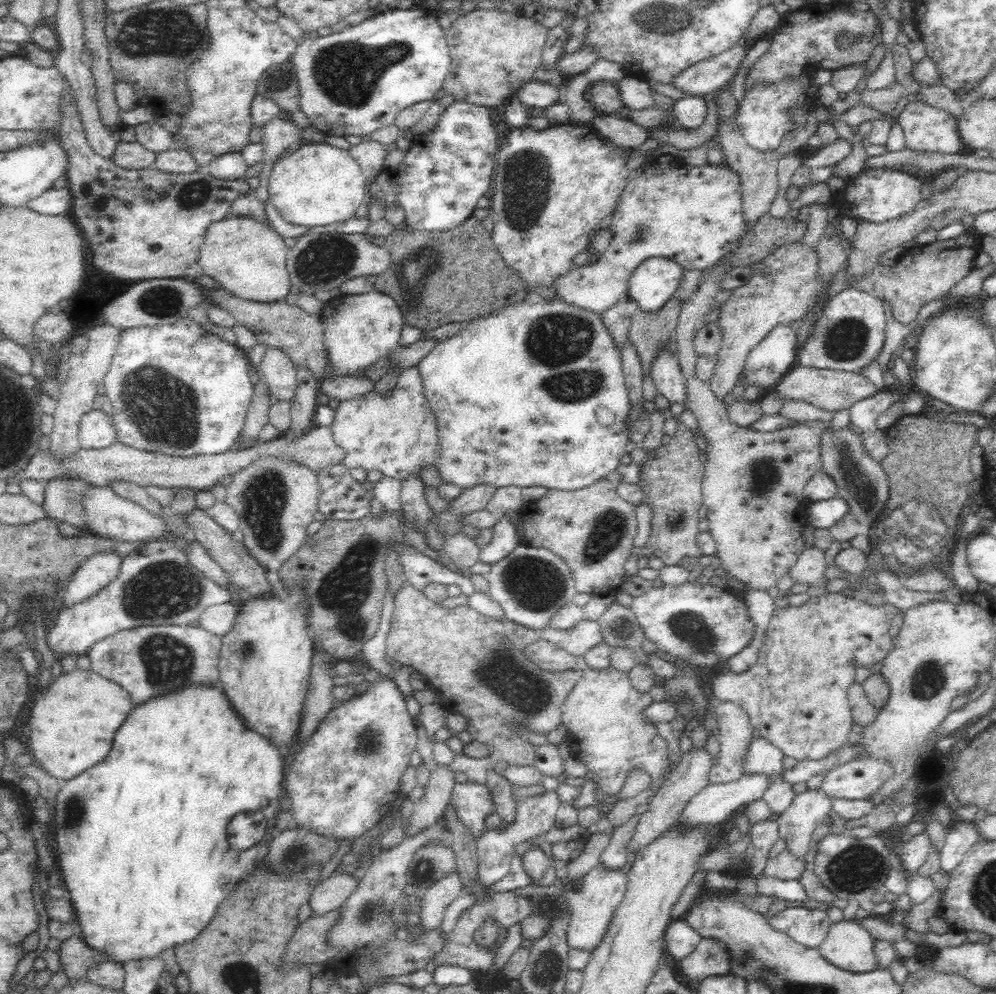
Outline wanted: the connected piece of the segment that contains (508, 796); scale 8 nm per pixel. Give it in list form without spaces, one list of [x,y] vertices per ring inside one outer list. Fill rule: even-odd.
[[[494,768],[487,769],[484,783],[491,794],[493,809],[501,816],[505,824],[511,824],[516,814],[516,797],[512,795],[511,782],[503,775],[494,772]]]

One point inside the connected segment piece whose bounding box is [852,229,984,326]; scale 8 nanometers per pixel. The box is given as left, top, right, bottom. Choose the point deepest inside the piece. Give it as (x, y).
(923, 273)

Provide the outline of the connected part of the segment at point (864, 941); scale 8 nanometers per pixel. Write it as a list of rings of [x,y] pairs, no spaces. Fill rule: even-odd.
[[[856,920],[832,924],[819,953],[830,964],[848,972],[870,972],[876,969],[875,939]]]

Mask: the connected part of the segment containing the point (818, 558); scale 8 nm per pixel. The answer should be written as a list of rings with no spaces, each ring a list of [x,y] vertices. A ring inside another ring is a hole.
[[[816,545],[805,547],[789,572],[795,584],[825,587],[828,579],[824,573],[827,569],[824,558],[824,550]]]

